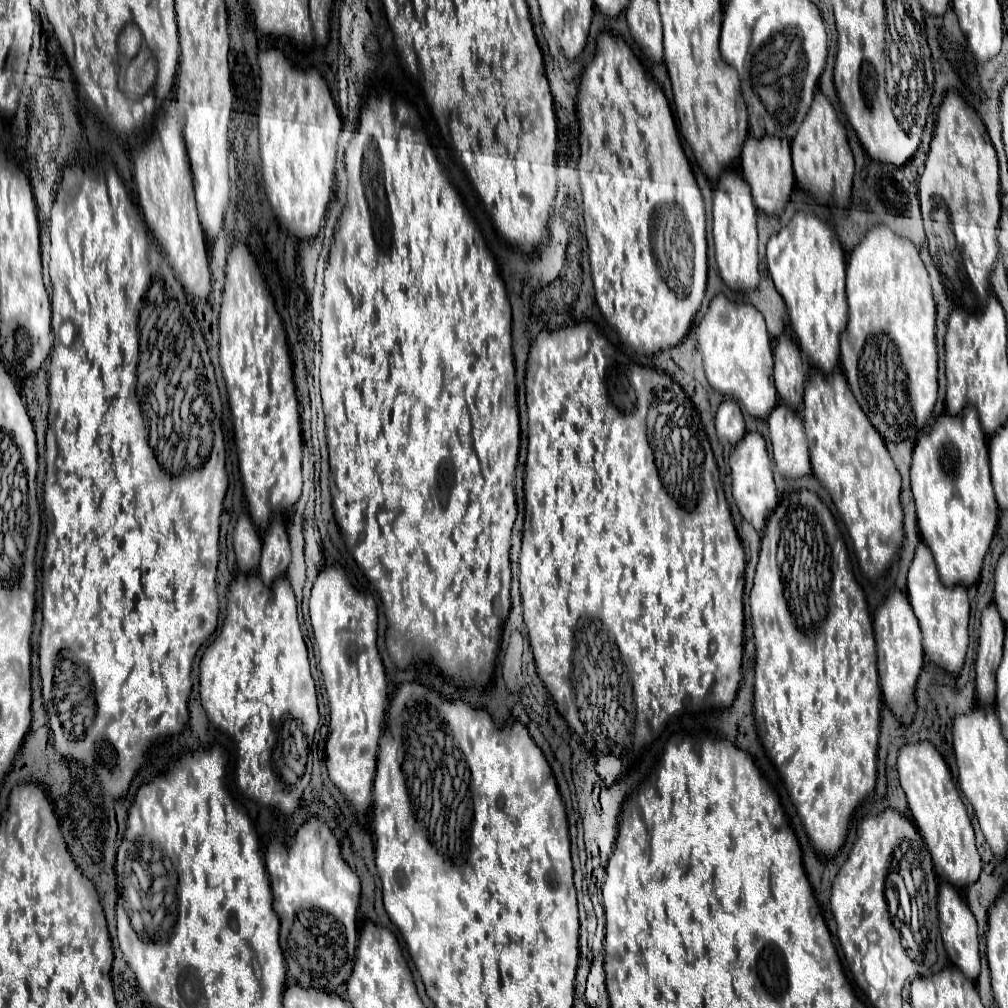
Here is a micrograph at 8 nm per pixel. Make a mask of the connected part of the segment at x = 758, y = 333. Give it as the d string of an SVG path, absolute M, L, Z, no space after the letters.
M716 295L698 325L698 341L708 383L718 393L738 399L752 417L766 419L778 405L778 395L772 385L772 341L760 311L752 305L736 305L724 295Z

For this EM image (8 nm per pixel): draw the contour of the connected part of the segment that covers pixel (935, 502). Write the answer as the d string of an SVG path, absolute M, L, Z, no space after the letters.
M966 407L956 417L942 413L924 429L914 447L910 485L920 535L934 555L942 583L970 587L980 577L1000 513L988 475L986 435L980 431L972 407Z

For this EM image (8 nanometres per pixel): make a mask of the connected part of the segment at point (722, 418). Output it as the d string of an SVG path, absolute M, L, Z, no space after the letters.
M726 399L726 401L722 401L722 403L718 405L714 423L716 423L718 439L720 439L720 441L726 441L726 443L730 443L730 445L736 445L736 443L744 437L744 433L746 433L740 407L738 407L738 403L732 401L732 399Z

